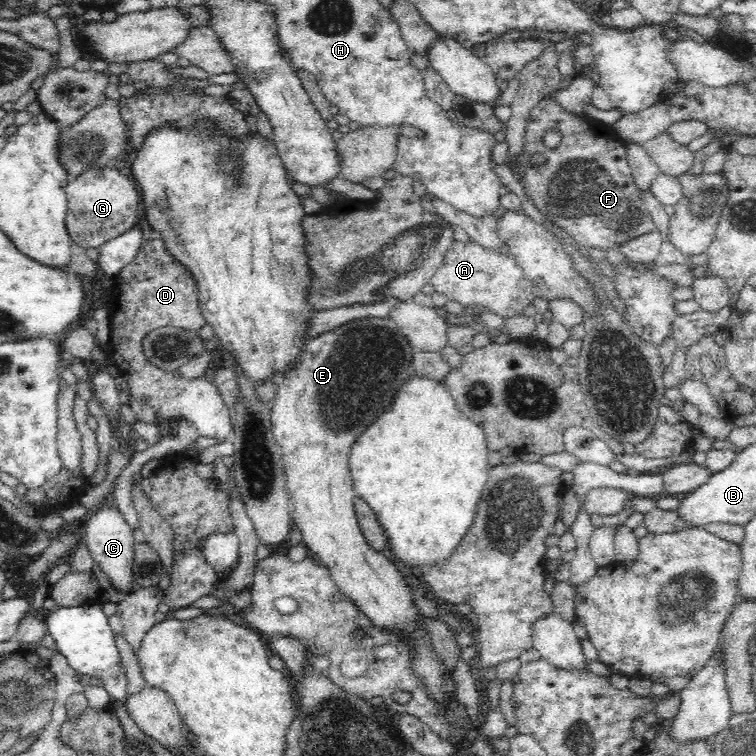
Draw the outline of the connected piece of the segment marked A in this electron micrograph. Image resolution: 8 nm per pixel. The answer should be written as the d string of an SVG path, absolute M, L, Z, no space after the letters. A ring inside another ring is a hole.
M454 241L430 284L448 301L460 302L465 308L480 306L502 319L523 315L524 308L535 300L535 284L524 276L514 255L486 249L476 241Z

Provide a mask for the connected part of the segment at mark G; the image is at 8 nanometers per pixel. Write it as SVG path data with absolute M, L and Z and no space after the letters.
M114 167L92 168L71 178L65 186L68 204L65 225L72 242L87 248L99 248L105 242L134 228L138 222L138 190L130 177Z

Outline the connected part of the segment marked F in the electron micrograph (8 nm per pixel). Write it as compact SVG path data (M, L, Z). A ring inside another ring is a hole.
M552 96L546 97L530 111L523 149L518 158L523 170L525 192L551 224L565 230L582 247L604 251L616 248L622 242L657 230L650 211L640 199L641 190L636 186L626 151L624 139L617 136L612 126L588 115L580 118L578 114L566 112ZM545 128L557 128L560 131L561 141L555 148L548 148L542 142ZM536 152L540 152L547 161L541 167L534 168L530 156Z

